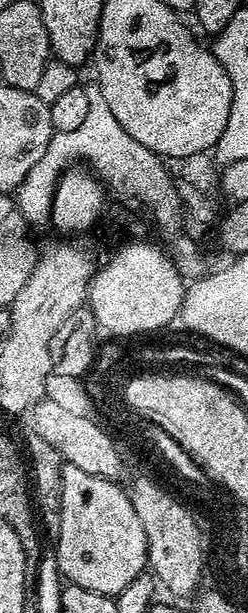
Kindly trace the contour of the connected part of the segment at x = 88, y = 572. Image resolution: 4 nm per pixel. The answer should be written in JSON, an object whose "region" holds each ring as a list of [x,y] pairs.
{"region":[[[69,465],[62,468],[62,506],[58,542],[58,567],[67,584],[92,589],[101,595],[117,597],[138,575],[147,570],[147,543],[144,527],[133,509],[132,501],[125,490],[118,488],[113,479],[102,479],[82,469]]]}

